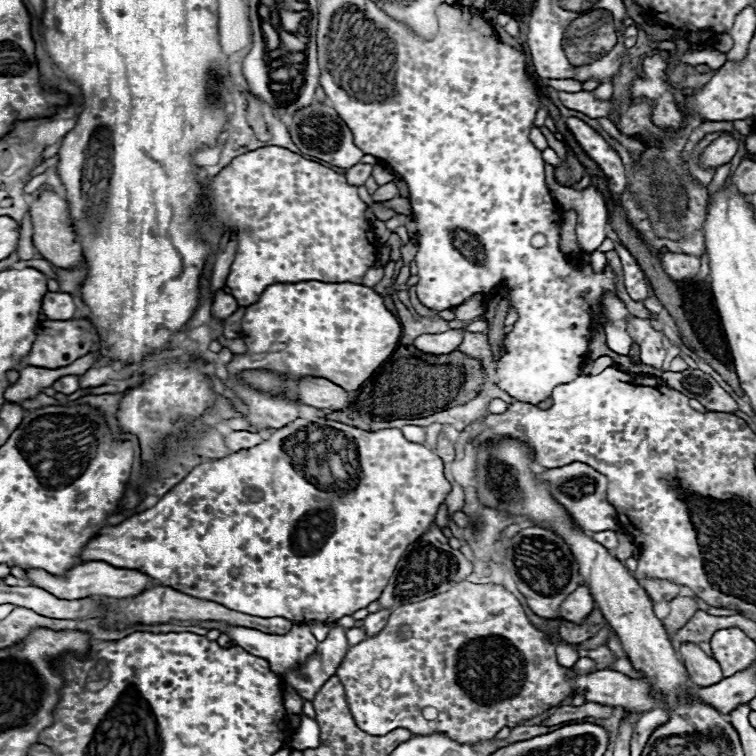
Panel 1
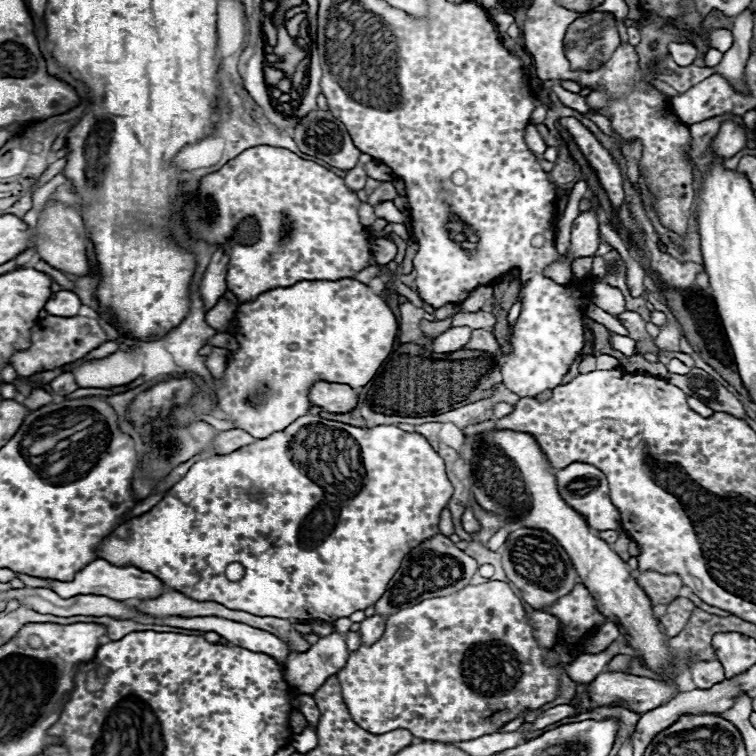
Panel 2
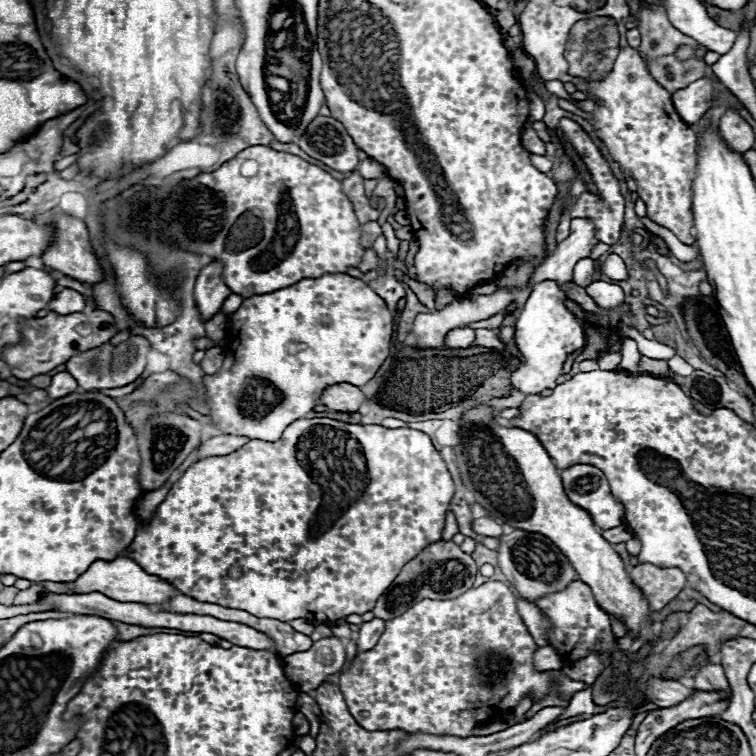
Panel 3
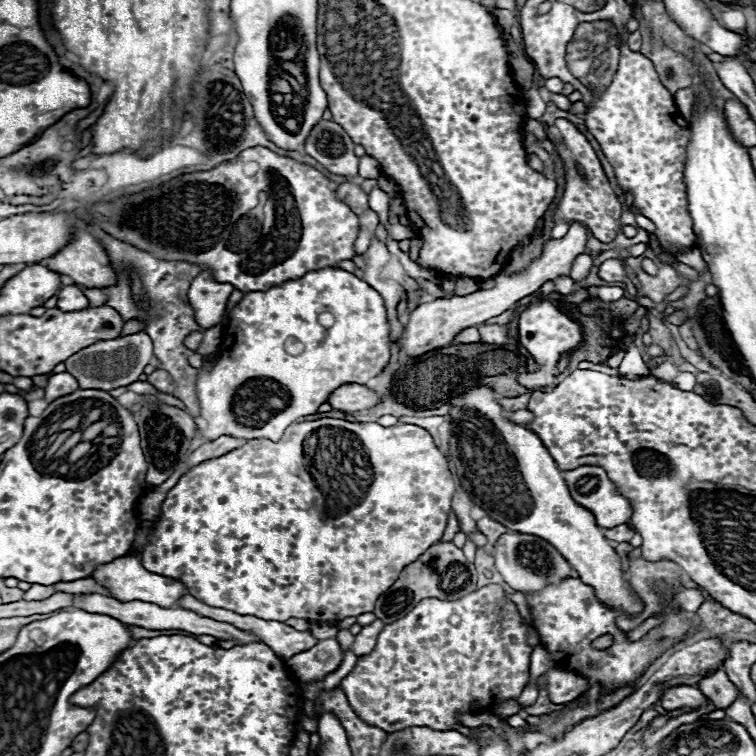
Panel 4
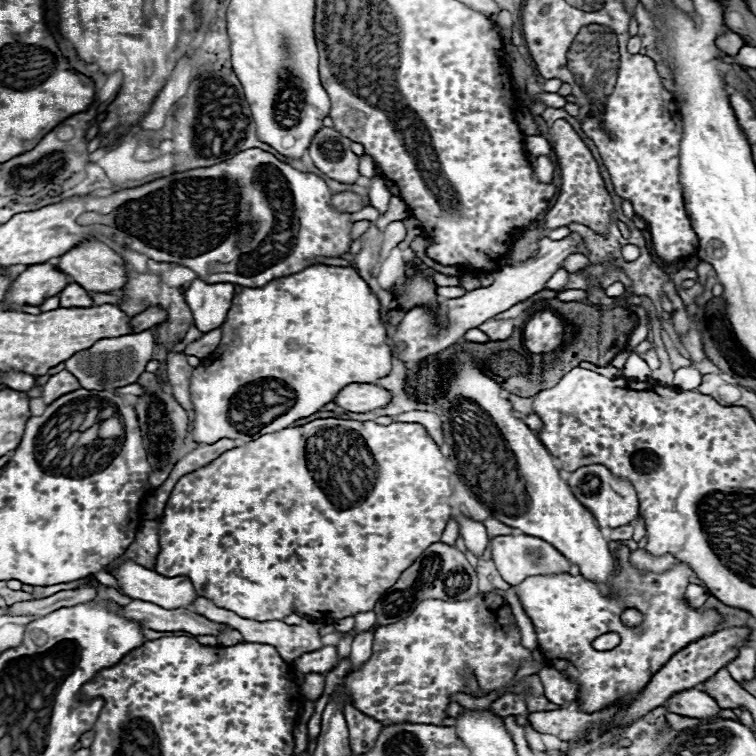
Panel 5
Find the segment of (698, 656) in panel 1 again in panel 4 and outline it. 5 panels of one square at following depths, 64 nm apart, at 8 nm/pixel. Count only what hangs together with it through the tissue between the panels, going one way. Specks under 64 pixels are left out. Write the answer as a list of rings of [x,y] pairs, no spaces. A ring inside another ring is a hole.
[[[722,668],[704,676],[698,682],[698,688],[704,696],[712,696],[712,702],[716,704],[716,708],[728,708],[728,704],[732,704],[732,700],[736,700],[736,696],[738,696],[734,684],[728,680],[728,676]]]

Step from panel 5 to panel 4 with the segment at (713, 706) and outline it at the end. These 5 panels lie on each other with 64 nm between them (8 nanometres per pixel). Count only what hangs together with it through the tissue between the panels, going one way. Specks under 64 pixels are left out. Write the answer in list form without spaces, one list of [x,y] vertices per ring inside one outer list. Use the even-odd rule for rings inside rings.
[[[666,686],[658,704],[666,710],[686,708],[688,704],[696,708],[696,704],[704,704],[704,694],[696,686]]]

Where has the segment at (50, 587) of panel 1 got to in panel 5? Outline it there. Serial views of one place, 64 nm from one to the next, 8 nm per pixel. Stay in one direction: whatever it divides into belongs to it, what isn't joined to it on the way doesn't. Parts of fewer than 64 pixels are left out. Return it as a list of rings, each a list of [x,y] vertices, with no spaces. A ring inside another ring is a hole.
[[[132,560],[120,562],[110,574],[116,578],[118,590],[132,600],[152,600],[162,608],[188,608],[196,598],[194,586],[188,578],[166,578]]]

